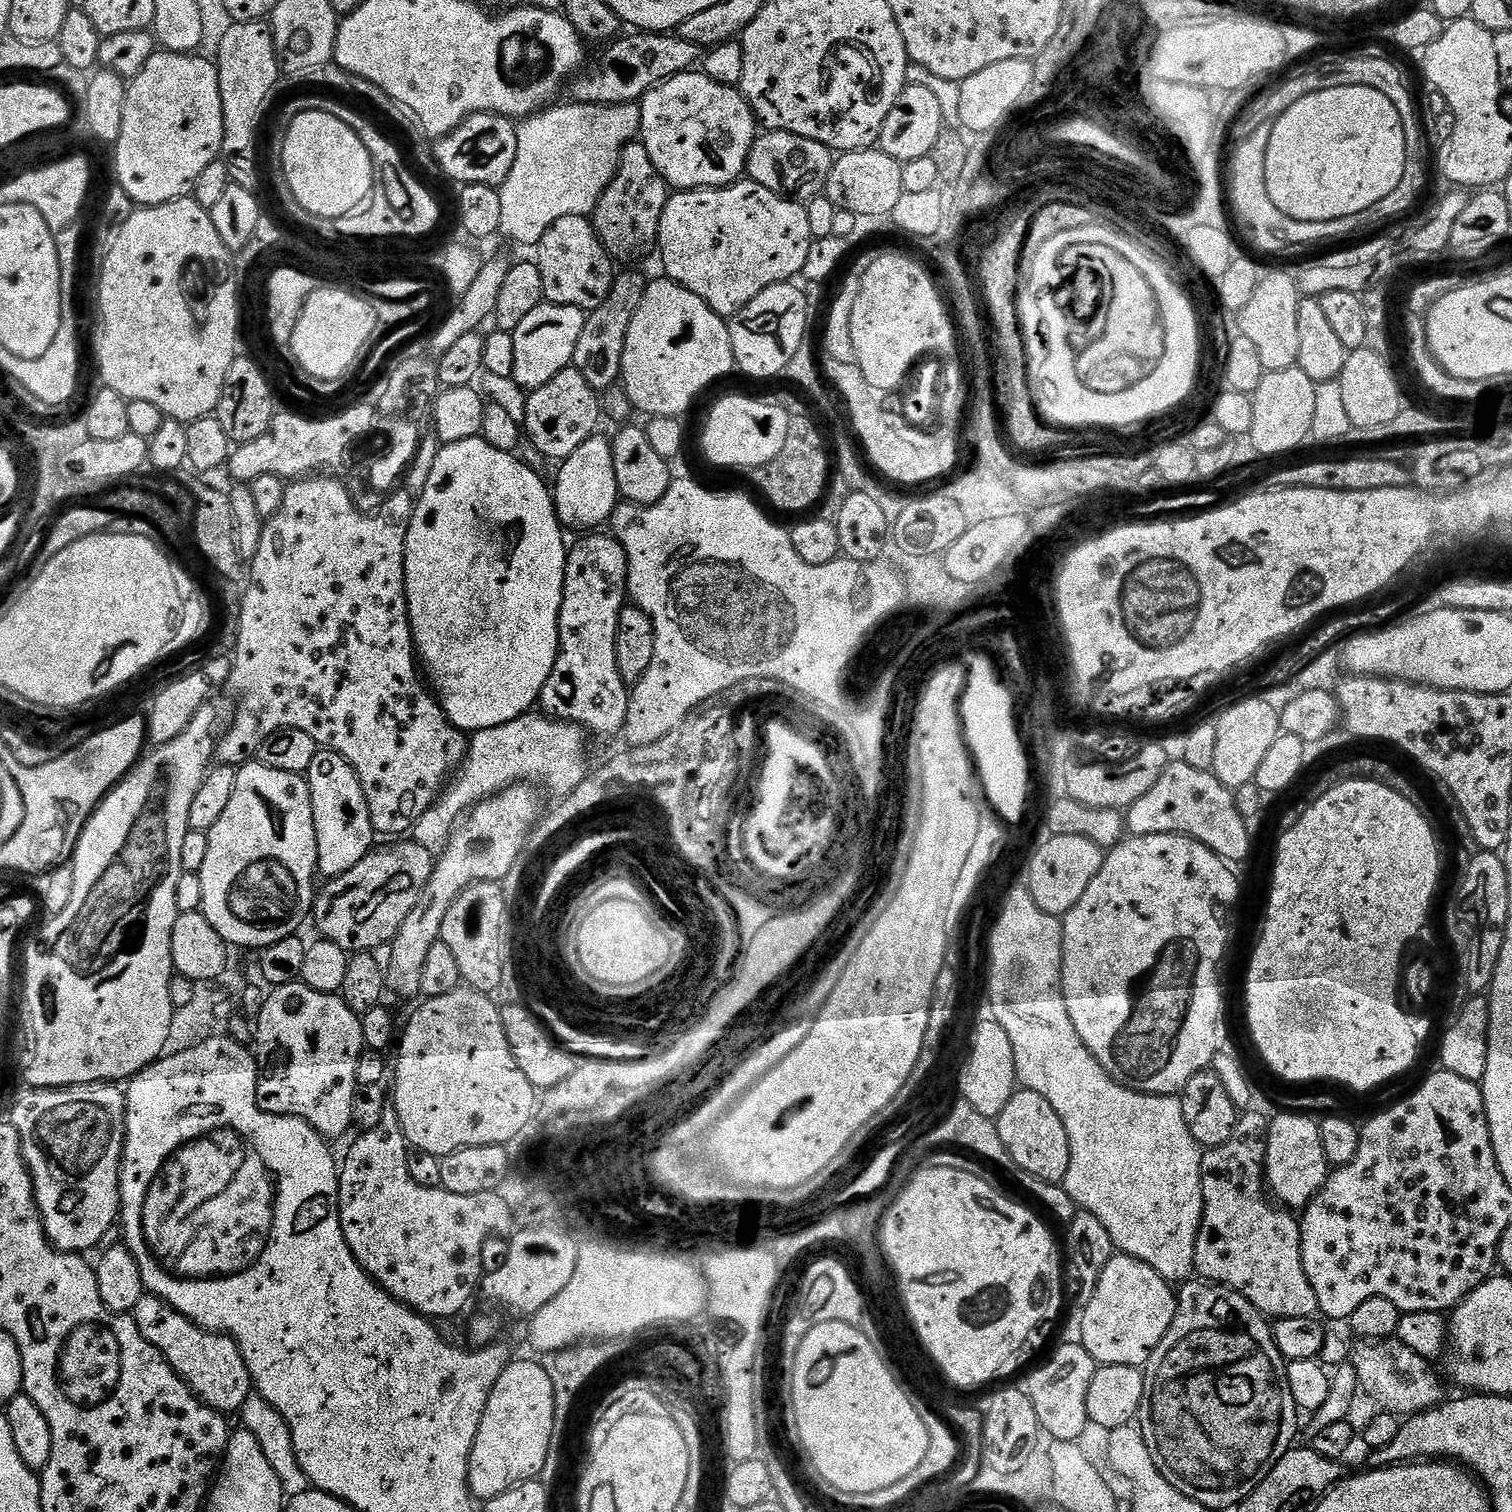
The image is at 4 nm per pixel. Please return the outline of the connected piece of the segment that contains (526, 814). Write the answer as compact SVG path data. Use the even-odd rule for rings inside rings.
M513 782L494 796L480 801L453 827L443 852L439 853L432 869L430 882L418 898L414 910L406 914L406 922L398 930L390 945L392 957L386 960L386 988L404 1000L417 999L422 986L422 970L430 946L440 939L446 910L474 882L500 882L525 851L528 833L541 815L540 800L531 783Z

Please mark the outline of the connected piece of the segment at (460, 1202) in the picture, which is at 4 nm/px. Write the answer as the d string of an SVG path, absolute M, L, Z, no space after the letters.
M388 1107L382 1122L374 1126L374 1130L360 1132L357 1140L353 1142L348 1157L342 1160L340 1168L340 1221L342 1222L342 1234L346 1234L346 1242L354 1254L354 1258L365 1268L373 1280L377 1280L395 1300L402 1302L407 1308L412 1308L422 1316L437 1318L436 1316L456 1316L472 1300L472 1295L477 1295L482 1284L482 1277L485 1275L484 1268L484 1243L488 1240L491 1232L507 1237L514 1228L514 1215L512 1207L503 1201L495 1192L483 1192L482 1194L454 1194L447 1192L445 1188L427 1188L418 1186L414 1178L410 1178L410 1162L408 1154L410 1145L404 1138L404 1131L396 1117L395 1107Z

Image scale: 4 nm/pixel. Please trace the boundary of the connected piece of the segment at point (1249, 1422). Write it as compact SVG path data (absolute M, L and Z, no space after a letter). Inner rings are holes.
M1192 1278L1181 1283L1178 1288L1178 1299L1176 1301L1176 1313L1174 1322L1170 1322L1170 1330L1158 1342L1158 1346L1150 1354L1148 1363L1144 1365L1144 1393L1142 1394L1142 1406L1138 1423L1142 1430L1142 1438L1146 1442L1146 1450L1150 1450L1150 1458L1154 1458L1154 1466L1174 1486L1174 1490L1182 1490L1186 1498L1194 1498L1202 1506L1209 1510L1216 1508L1235 1509L1254 1489L1278 1466L1278 1462L1297 1443L1296 1440L1296 1416L1298 1409L1294 1402L1294 1394L1290 1394L1290 1382L1288 1381L1288 1365L1284 1355L1278 1350L1275 1338L1272 1337L1273 1325L1269 1323L1263 1312L1242 1295L1235 1292L1233 1288L1225 1288L1222 1284L1205 1282L1200 1278Z

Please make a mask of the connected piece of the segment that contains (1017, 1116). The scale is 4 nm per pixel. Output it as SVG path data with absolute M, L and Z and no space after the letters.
M1017 1090L995 1121L998 1138L1002 1138L1006 1154L1010 1154L1019 1171L1034 1174L1034 1178L1042 1178L1042 1182L1063 1185L1066 1170L1070 1170L1070 1138L1066 1138L1062 1118L1058 1118L1054 1106L1050 1106L1042 1094Z

